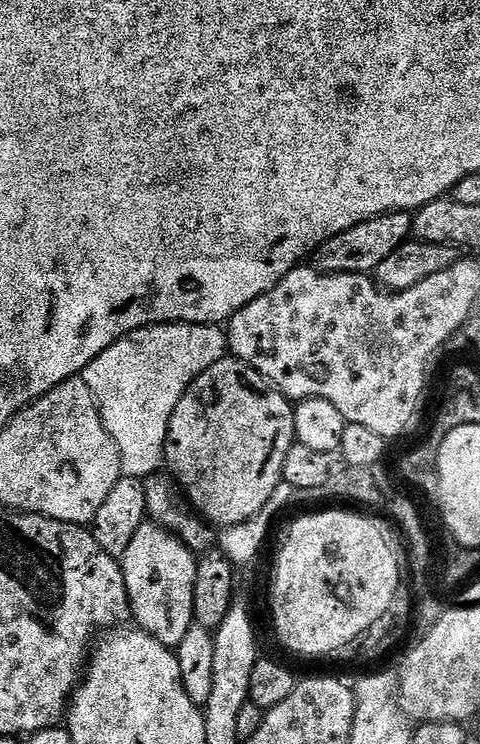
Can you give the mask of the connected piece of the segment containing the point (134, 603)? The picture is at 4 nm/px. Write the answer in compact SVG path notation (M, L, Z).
M141 530L134 534L134 542L124 551L122 567L124 585L128 591L128 606L135 623L160 644L179 649L186 632L194 623L196 593L194 581L198 567L197 557L191 548L177 540L171 532Z

